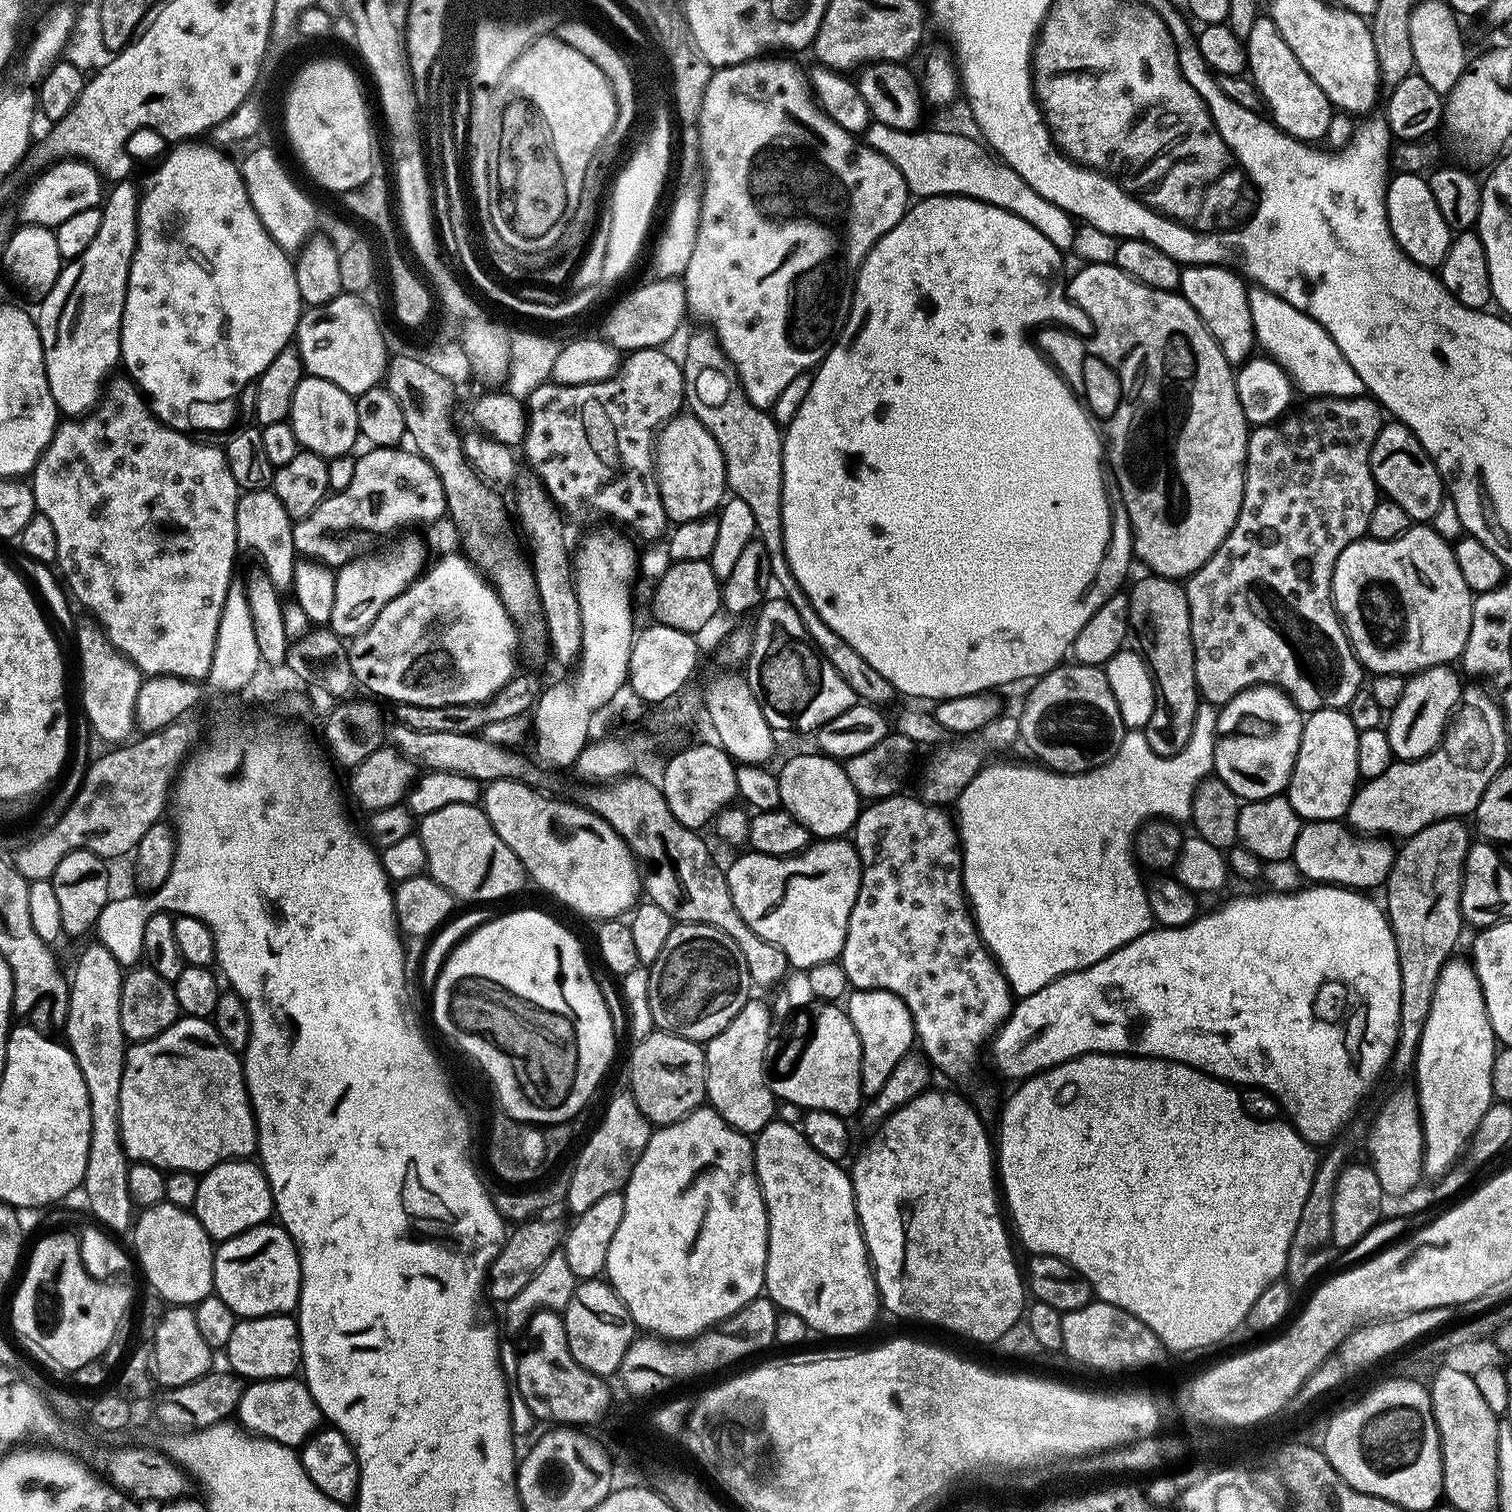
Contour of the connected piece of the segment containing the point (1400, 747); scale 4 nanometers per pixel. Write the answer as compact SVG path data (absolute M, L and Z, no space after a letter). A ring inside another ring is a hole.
M1440 664L1436 668L1423 668L1421 672L1409 675L1404 681L1404 689L1396 705L1390 709L1386 716L1386 731L1390 738L1390 750L1397 761L1421 760L1438 747L1441 747L1444 733L1450 723L1450 717L1455 713L1461 703L1460 676L1455 667Z

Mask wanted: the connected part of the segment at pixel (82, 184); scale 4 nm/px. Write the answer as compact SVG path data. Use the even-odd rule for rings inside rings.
M65 160L56 162L39 173L31 181L33 183L24 192L24 197L20 200L20 205L16 208L16 216L20 219L21 225L36 225L38 227L46 227L56 229L59 224L66 222L66 218L70 218L70 214L78 214L78 210L90 210L97 207L102 200L102 192L100 196L100 176L101 173L93 168L91 164L78 160Z

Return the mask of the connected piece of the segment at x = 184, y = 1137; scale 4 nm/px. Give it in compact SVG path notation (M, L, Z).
M181 1015L162 1034L149 1040L133 1043L124 1053L124 1073L122 1074L120 1094L120 1144L129 1161L142 1164L153 1164L161 1170L174 1172L194 1172L203 1174L223 1160L242 1160L251 1157L257 1151L256 1146L256 1115L252 1113L252 1104L248 1101L248 1087L244 1084L244 1066L241 1057L229 1050L216 1033L211 1019L203 1016Z

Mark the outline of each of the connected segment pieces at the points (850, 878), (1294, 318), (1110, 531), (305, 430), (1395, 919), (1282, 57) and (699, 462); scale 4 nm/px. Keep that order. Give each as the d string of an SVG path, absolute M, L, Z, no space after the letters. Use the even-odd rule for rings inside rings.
M820 838L795 856L767 856L751 850L745 853L737 855L726 869L726 879L730 898L746 926L758 938L782 950L793 969L807 970L837 959L844 951L850 910L854 910L860 889L860 856L855 843L848 838Z
M1259 286L1253 287L1248 294L1250 314L1254 322L1257 345L1265 348L1267 355L1276 361L1276 367L1288 377L1289 380L1300 384L1309 395L1328 396L1362 396L1366 389L1362 378L1354 374L1354 366L1346 362L1342 350L1326 334L1326 330L1314 318L1307 316L1302 310L1290 306L1286 302L1265 291Z
M925 196L917 199L905 212L904 217L869 250L868 256L861 262L860 271L856 274L856 287L852 289L852 309L848 311L848 322L844 325L843 332L840 333L840 339L833 344L827 356L820 361L815 369L810 394L806 394L806 402L802 402L802 406L798 406L798 414L786 426L786 431L782 436L783 452L781 454L781 538L784 543L785 560L789 564L793 578L797 580L798 586L805 592L806 598L813 604L814 610L818 612L826 626L830 630L834 630L834 634L840 635L879 674L891 674L890 672L899 670L900 651L903 648L920 648L923 644L928 643L932 643L936 648L944 647L940 652L940 668L944 672L951 670L951 660L956 664L964 664L967 660L972 660L972 684L974 686L972 688L976 690L996 690L999 689L998 686L1003 680L1018 679L1020 668L1018 665L1012 664L1012 656L1032 656L1028 660L1028 668L1030 671L1036 672L1035 674L1052 672L1060 667L1062 661L1069 655L1074 638L1078 638L1082 626L1086 626L1086 622L1090 622L1090 618L1094 618L1096 611L1111 596L1117 595L1121 591L1120 583L1123 582L1124 575L1128 572L1128 563L1133 563L1134 560L1132 528L1128 525L1128 515L1124 505L1119 502L1108 504L1108 488L1104 485L1106 456L1102 448L1100 452L1102 437L1093 434L1092 428L1088 428L1088 424L1084 424L1084 416L1080 416L1079 410L1074 410L1072 396L1067 396L1064 393L1064 387L1058 386L1056 376L1052 376L1052 372L1048 372L1048 368L1044 368L1044 363L1036 357L1035 350L1029 344L1024 344L1022 329L1028 324L1033 324L1035 320L1077 319L1078 309L1075 304L1069 301L1066 291L1066 276L1063 276L1064 264L1060 260L1063 260L1062 253L1057 248L1053 248L1052 243L1041 232L1034 230L1034 226L1030 226L1030 222L1022 222L1022 218L1018 218L998 206L990 206L986 202L971 200L965 196ZM980 556L984 560L992 560L993 566L998 571L1009 571L1005 576L998 577L996 584L985 586L984 592L988 595L989 602L992 603L986 605L985 608L980 605ZM1019 568L1028 572L1028 580L1026 577L1020 576ZM883 624L885 630L888 631L888 640L880 640L880 627Z
M305 375L300 380L292 403L290 423L298 438L301 449L331 458L351 453L356 440L360 436L360 423L356 413L356 400L346 390L338 390L334 382L326 382L326 378Z
M1460 818L1439 820L1407 837L1386 881L1386 917L1396 939L1402 978L1400 1037L1396 1040L1394 1053L1394 1068L1396 1064L1400 1072L1407 1068L1409 1071L1416 1063L1416 1051L1420 1049L1438 974L1453 953L1452 947L1460 940L1460 885L1470 843L1468 828L1464 824L1467 823Z
M1267 14L1257 16L1254 26L1250 26L1244 49L1248 55L1247 71L1250 79L1266 108L1268 104L1272 111L1270 116L1276 127L1295 140L1320 142L1332 128L1334 106L1330 98L1326 98L1322 86L1318 86L1318 82L1314 82L1314 78L1302 70L1302 62L1294 58L1294 50L1286 46L1286 38L1278 34L1278 26L1274 26Z
M691 414L682 415L664 421L654 436L656 495L673 525L703 520L715 513L726 499L722 450L702 422Z

